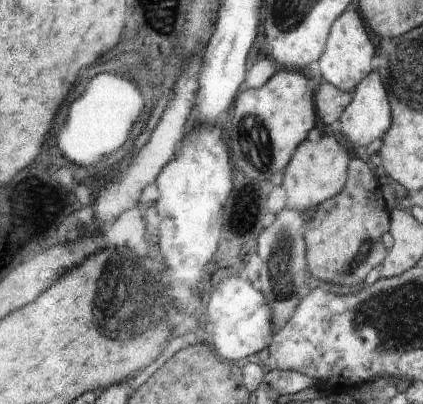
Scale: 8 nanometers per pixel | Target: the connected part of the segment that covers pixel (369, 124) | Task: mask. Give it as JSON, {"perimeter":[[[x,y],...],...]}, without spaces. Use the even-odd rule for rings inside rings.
{"perimeter":[[[374,70],[354,89],[354,99],[341,115],[340,130],[352,148],[367,147],[390,129],[390,105],[381,75]]]}

